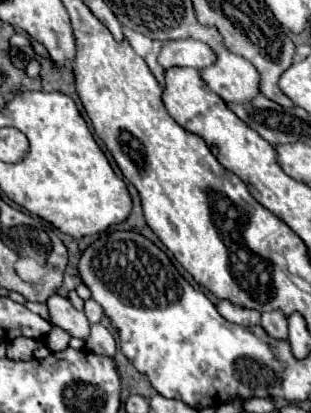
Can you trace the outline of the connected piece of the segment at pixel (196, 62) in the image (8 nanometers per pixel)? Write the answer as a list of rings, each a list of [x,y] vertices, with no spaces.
[[[193,38],[175,40],[167,46],[163,46],[159,52],[159,64],[163,68],[189,66],[189,68],[203,70],[205,66],[213,66],[215,60],[217,60],[217,56],[213,54],[213,50],[209,50],[209,46],[205,46],[205,42],[193,40]]]

